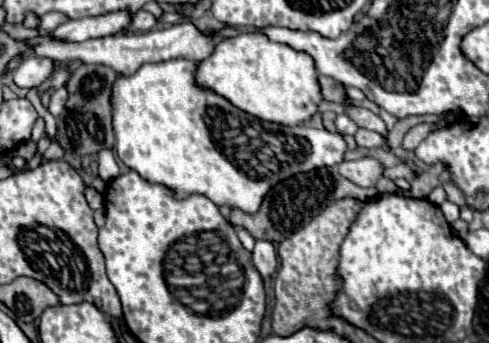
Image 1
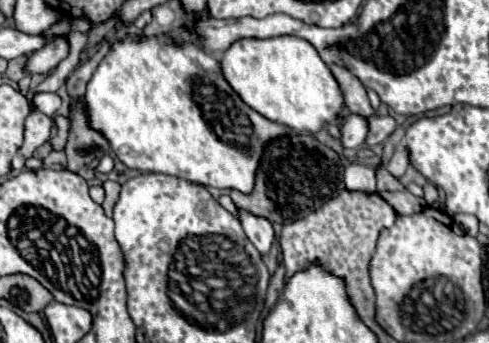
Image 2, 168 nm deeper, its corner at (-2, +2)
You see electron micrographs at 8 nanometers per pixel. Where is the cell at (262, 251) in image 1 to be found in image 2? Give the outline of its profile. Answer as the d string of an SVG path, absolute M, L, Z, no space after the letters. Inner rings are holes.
M239 211L239 217L241 217L241 225L243 225L249 241L257 247L257 251L261 255L267 255L271 251L273 241L275 241L275 233L273 233L271 223L267 219L249 215L247 211Z

